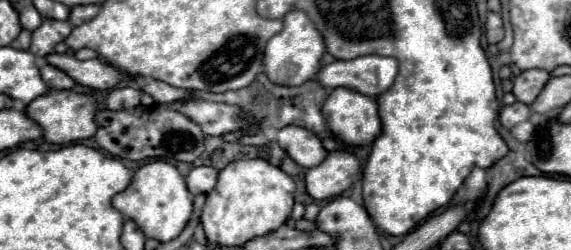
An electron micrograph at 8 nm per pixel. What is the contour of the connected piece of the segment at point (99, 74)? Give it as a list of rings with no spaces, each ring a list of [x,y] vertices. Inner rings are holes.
[[[50,53],[46,57],[46,63],[62,69],[76,83],[90,87],[90,89],[112,89],[114,85],[118,85],[122,81],[122,73],[116,67],[102,63],[100,59],[78,61],[74,55],[68,55],[68,53],[64,53],[64,55]]]

